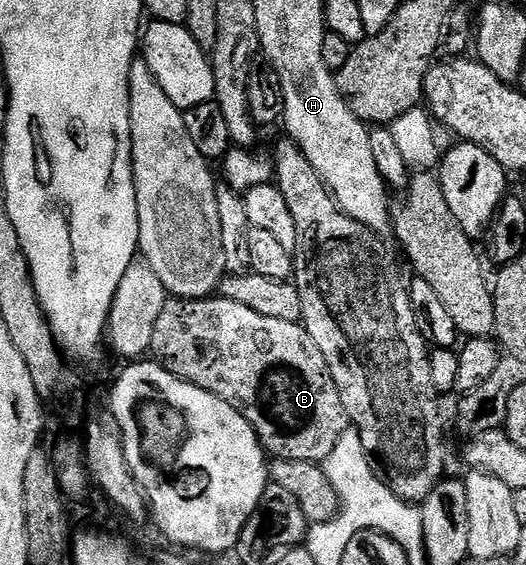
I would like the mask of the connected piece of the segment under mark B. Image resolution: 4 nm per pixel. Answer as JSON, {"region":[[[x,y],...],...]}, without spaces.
{"region":[[[171,297],[168,298],[165,309],[161,309],[161,314],[157,317],[150,354],[153,356],[154,362],[161,364],[166,371],[173,373],[181,381],[197,385],[201,389],[221,397],[221,401],[229,401],[229,405],[233,405],[233,409],[237,409],[237,413],[241,413],[241,417],[245,417],[245,421],[249,421],[249,425],[253,425],[263,450],[267,452],[268,456],[275,459],[292,459],[293,461],[322,464],[329,457],[329,453],[333,453],[333,445],[337,445],[341,433],[345,433],[349,429],[345,405],[341,405],[341,393],[329,373],[329,365],[325,361],[321,349],[317,349],[317,341],[313,341],[313,337],[309,337],[302,322],[277,321],[277,317],[261,317],[261,313],[253,313],[253,309],[247,308],[246,305],[237,305],[237,301],[229,301],[222,297],[205,299]]]}

